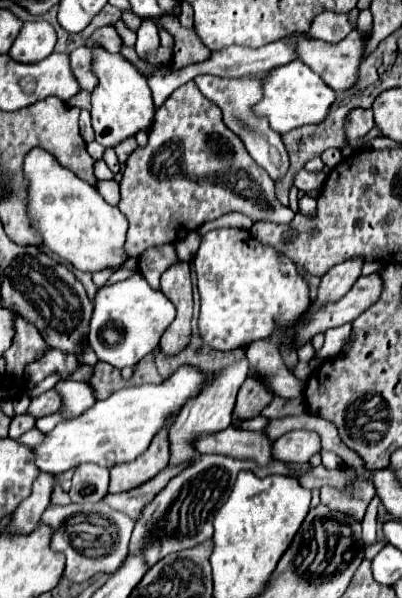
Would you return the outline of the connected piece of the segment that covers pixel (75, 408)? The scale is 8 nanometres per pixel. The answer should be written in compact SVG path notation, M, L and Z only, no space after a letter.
M61 379L61 381L57 381L55 391L59 391L59 395L63 399L61 401L61 409L55 415L37 419L35 424L36 427L39 427L45 433L49 433L63 419L71 419L75 415L85 413L97 401L93 387L89 383L85 383L85 381Z

